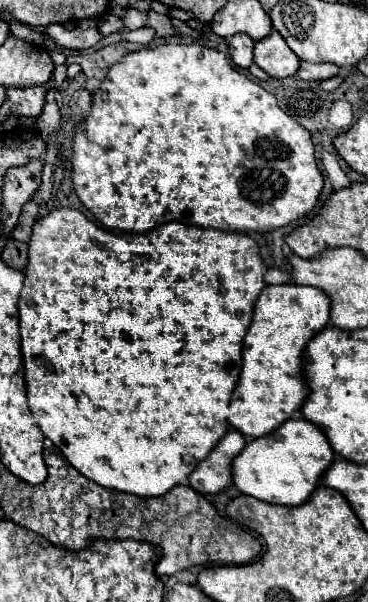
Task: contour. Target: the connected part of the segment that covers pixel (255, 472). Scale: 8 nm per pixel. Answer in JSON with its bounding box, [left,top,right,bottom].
[232,419,334,507]

